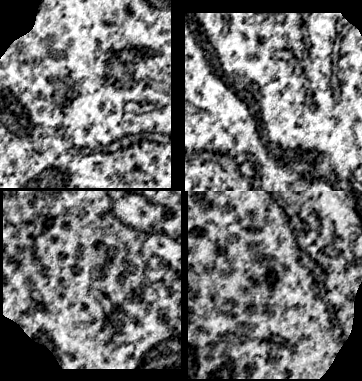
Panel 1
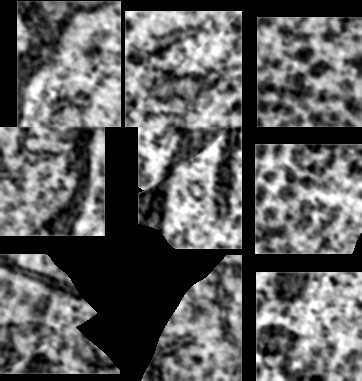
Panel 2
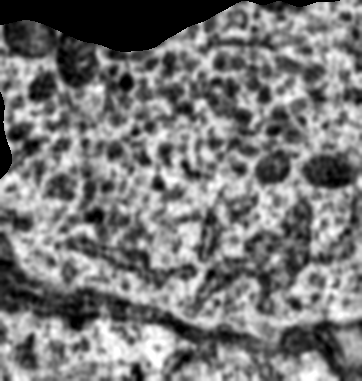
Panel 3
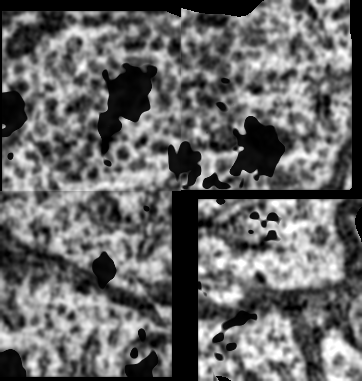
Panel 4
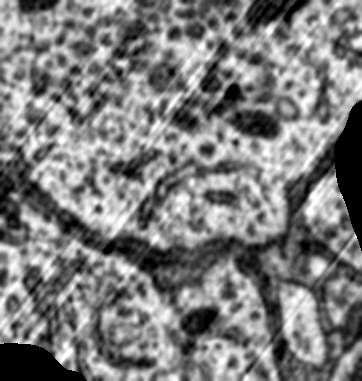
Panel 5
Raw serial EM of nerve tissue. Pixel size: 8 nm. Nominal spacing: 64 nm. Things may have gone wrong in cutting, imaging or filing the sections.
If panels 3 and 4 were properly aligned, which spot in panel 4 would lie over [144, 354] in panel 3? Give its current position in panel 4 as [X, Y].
[105, 335]

